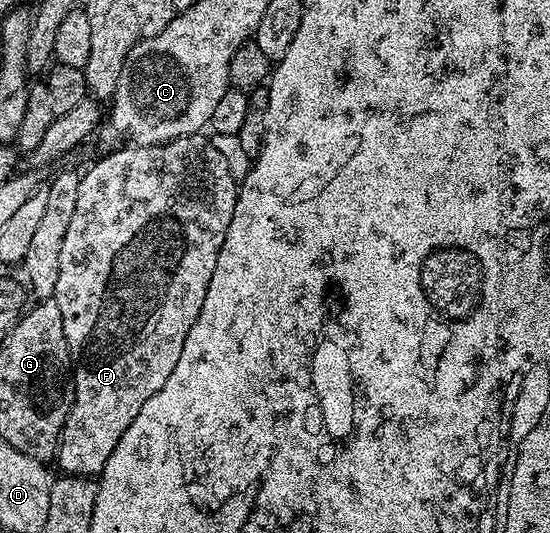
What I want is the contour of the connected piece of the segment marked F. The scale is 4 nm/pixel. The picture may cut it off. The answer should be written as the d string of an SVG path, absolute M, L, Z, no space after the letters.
M202 135L177 137L162 145L134 145L126 147L130 149L118 149L115 153L100 158L86 174L83 172L78 178L80 191L76 198L76 211L72 211L72 223L68 223L68 232L60 246L60 273L56 275L52 298L56 307L60 307L60 319L64 321L64 339L68 343L74 379L74 402L62 428L62 438L58 440L56 454L56 465L62 468L59 470L63 474L88 478L101 474L112 451L116 451L116 443L120 443L132 419L140 415L140 407L144 407L144 403L148 403L148 399L152 399L152 395L164 387L168 375L172 375L172 367L176 367L180 351L184 351L184 339L188 339L188 331L192 323L196 323L200 307L204 307L204 295L208 291L212 271L216 271L216 259L220 255L228 223L232 223L232 211L236 211L239 186L236 177L234 181L234 173L230 170L225 155L204 138Z

